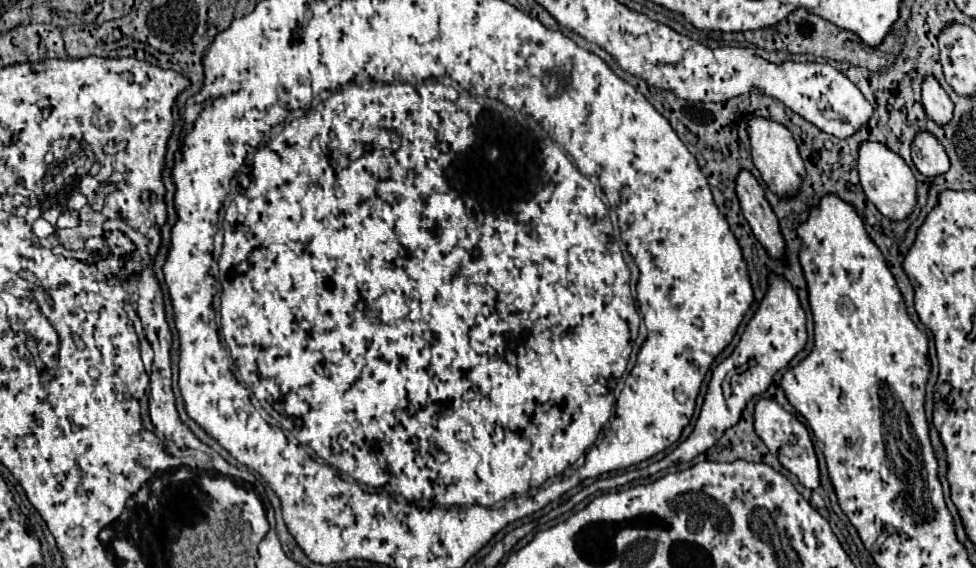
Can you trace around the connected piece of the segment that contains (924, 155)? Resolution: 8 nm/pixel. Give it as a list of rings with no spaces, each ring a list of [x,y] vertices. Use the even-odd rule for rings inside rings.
[[[926,130],[914,136],[912,160],[916,168],[928,178],[936,174],[944,174],[950,168],[950,160],[948,160],[948,154],[944,152],[944,146],[940,144],[940,140],[934,134]]]

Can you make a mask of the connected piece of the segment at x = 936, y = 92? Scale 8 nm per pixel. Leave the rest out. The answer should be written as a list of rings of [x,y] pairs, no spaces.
[[[926,76],[922,82],[922,104],[928,118],[938,122],[940,126],[946,126],[950,122],[954,104],[934,76]]]

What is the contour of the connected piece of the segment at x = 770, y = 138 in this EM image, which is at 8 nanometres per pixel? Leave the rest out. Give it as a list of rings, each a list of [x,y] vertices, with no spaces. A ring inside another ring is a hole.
[[[752,118],[752,120],[748,120],[748,136],[750,136],[754,166],[760,170],[762,180],[768,184],[768,188],[774,190],[778,196],[796,194],[806,170],[804,170],[804,162],[798,154],[798,144],[792,138],[790,130],[784,124],[778,124],[768,118]]]

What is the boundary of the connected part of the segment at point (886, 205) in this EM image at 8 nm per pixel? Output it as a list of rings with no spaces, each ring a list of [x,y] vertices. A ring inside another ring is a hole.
[[[866,140],[858,148],[858,172],[866,198],[890,220],[904,220],[916,204],[916,178],[900,154],[882,142]]]

